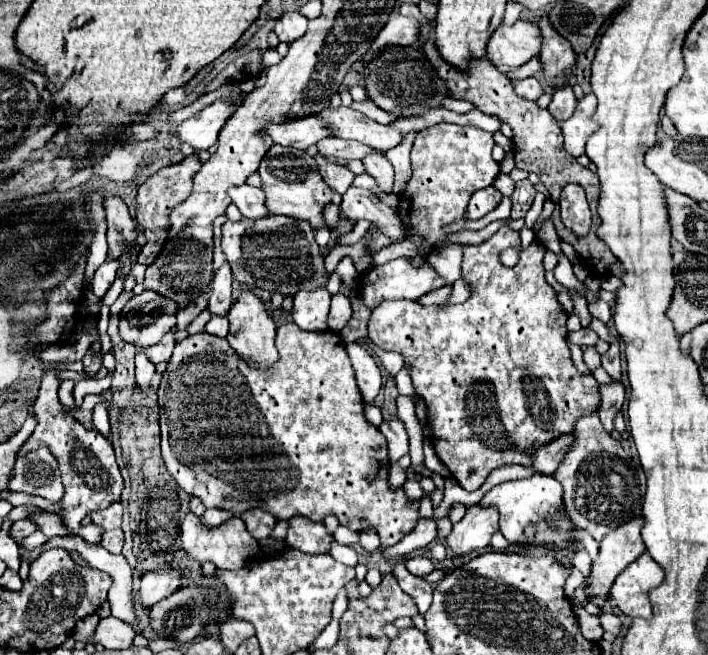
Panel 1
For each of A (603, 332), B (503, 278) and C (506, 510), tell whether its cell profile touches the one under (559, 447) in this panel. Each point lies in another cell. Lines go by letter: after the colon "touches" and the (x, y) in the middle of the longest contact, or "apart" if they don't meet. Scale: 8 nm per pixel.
A: apart
B: touches (547, 444)
C: touches (543, 473)

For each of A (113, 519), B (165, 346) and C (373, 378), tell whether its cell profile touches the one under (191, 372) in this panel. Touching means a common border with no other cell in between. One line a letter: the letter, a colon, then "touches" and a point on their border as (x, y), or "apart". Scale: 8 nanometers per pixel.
A: apart
B: touches (172, 352)
C: touches (354, 374)

